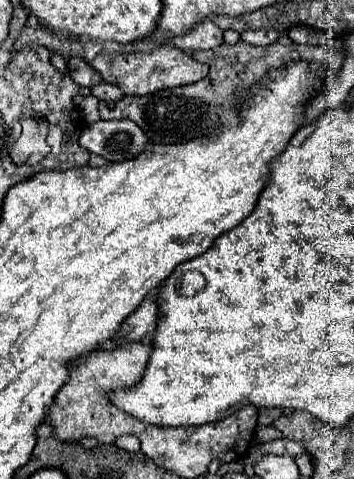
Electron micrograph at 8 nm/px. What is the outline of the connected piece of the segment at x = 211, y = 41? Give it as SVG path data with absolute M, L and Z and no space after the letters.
M205 19L203 23L195 25L187 35L173 39L173 45L187 53L197 49L213 49L221 43L223 43L223 31L211 19Z

